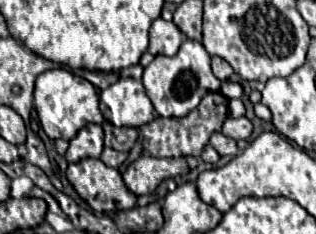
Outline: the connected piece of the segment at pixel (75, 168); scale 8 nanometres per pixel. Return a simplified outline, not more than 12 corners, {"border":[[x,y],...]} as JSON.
{"border":[[83,158],[67,168],[75,192],[101,214],[137,198],[121,172]]}

